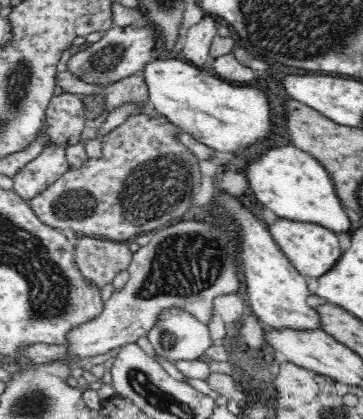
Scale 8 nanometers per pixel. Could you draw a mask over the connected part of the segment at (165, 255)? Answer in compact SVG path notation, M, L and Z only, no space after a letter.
M187 220L164 227L163 230L156 229L150 234L149 244L141 246L132 255L127 268L130 276L125 286L104 301L104 309L97 318L69 331L67 345L73 358L77 357L81 360L95 357L106 354L119 346L136 343L138 338L147 335L155 326L161 311L165 309L181 309L207 325L214 313L215 298L221 295L237 295L243 286L239 280L239 264L237 264L237 258L243 252L241 250L243 244L237 244L237 242L243 239L238 230L233 231L229 225L217 224L211 220Z

